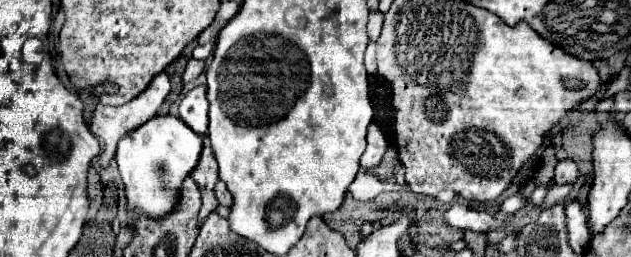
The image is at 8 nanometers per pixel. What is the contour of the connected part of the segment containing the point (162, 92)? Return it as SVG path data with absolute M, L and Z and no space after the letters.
M158 73L152 83L146 87L146 91L142 91L138 97L134 97L132 101L128 101L126 105L120 105L120 107L104 107L104 105L98 105L96 111L94 111L94 119L92 119L92 131L96 133L96 137L104 139L104 151L100 155L100 165L102 167L108 167L110 161L114 159L116 155L116 145L118 141L128 135L130 131L138 129L142 123L146 123L148 119L152 119L156 115L156 111L160 109L162 101L166 99L166 95L170 93L170 83L168 83L168 75L166 73Z

